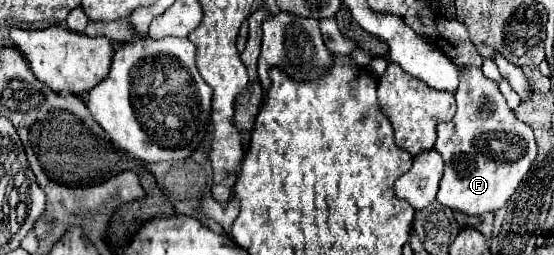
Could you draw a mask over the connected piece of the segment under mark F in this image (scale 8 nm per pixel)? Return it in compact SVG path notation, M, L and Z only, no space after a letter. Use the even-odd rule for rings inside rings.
M458 68L458 72L460 84L454 94L458 110L450 122L438 124L438 138L434 144L434 150L438 150L444 158L444 176L440 180L438 202L464 214L486 214L502 208L510 200L510 196L516 192L522 178L530 170L538 148L532 128L528 128L528 124L520 122L514 116L494 80L488 80L480 68Z

